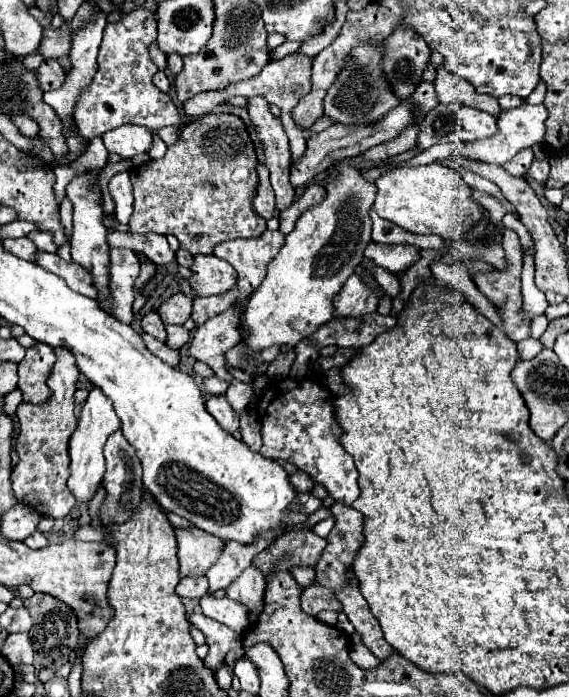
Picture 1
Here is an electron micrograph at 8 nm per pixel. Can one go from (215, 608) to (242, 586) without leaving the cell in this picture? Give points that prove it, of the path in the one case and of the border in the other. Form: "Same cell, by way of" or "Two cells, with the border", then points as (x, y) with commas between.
Two cells, with the border (226, 596), (230, 600), (242, 603), (242, 606), (246, 607), (246, 610), (248, 611), (250, 626)

